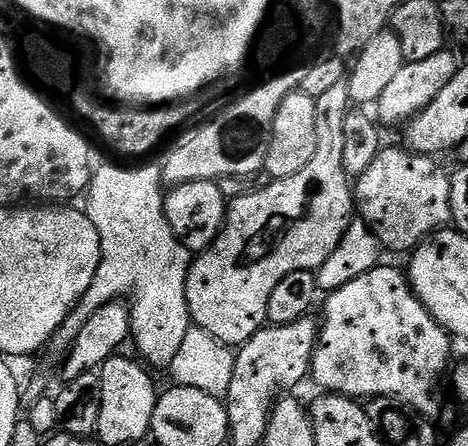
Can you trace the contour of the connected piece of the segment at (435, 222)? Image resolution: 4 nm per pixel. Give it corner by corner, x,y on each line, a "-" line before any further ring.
386,146
371,161
367,173
355,179
355,211
375,233
382,248
412,252
428,235
440,231
452,220
451,178
431,155
418,155
404,146

